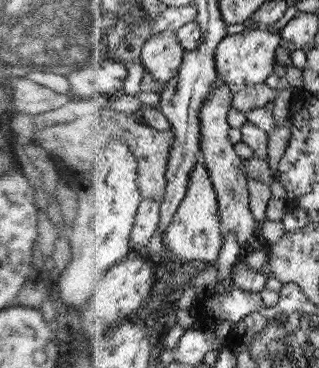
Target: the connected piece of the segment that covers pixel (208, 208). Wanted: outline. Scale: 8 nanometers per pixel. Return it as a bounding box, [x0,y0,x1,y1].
[163,151,225,264]

